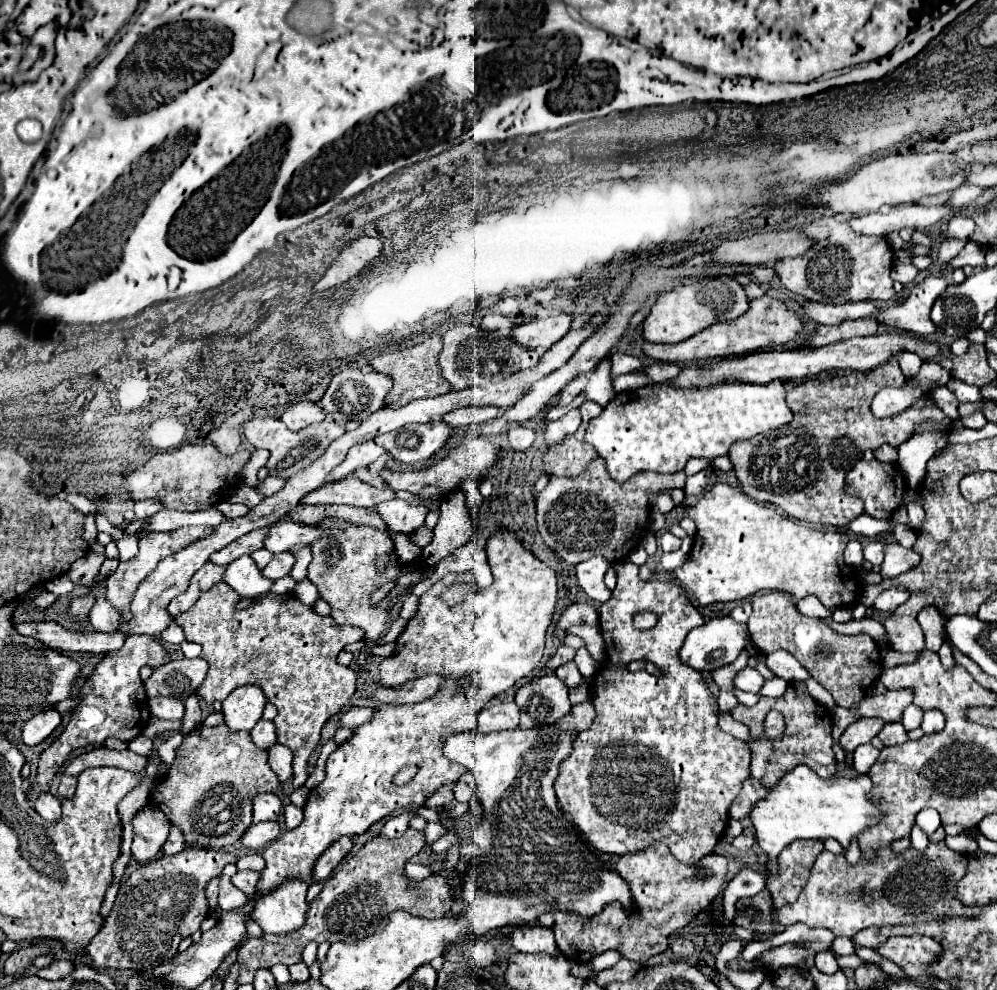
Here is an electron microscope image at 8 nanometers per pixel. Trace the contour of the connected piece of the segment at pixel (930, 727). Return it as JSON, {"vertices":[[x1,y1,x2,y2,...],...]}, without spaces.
{"vertices":[[926,710,924,712,924,720,922,720,924,734,940,732,940,730,944,730,944,724,946,724,946,718,944,718,944,714,940,710]]}

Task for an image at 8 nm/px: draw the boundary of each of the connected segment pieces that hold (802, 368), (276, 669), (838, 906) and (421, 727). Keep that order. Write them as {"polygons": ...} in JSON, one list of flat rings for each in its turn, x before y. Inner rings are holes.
{"polygons":[[[894,332,894,334,874,334,874,336,866,336,866,338,842,340,842,342,822,346,822,348,758,350,756,354,714,362,710,366,688,366,678,376,678,380,686,388,696,388,696,386,702,386,702,384,712,384,718,378,738,378,738,380,746,380,746,382,766,384,766,382,772,382,776,378,808,378,808,376,816,376,820,372,838,370,838,368,868,372,868,370,874,370,876,366,884,364,886,360,896,358,900,352,906,352,906,350,918,354,926,362,942,354,942,350,936,342,926,342,926,340,920,340,920,338,910,338,910,336,902,336,902,334]],[[218,582,216,586,206,590,190,610,174,618,184,628,186,640,200,642,202,646,200,658,204,658,210,666,196,694,206,704,214,704,216,700,222,702,238,686,244,686,244,684,260,686,268,702,278,708,278,716,272,720,276,726,276,742,282,746,288,746,294,752,292,786,298,790,304,786,308,778,306,762,320,740,320,730,324,722,332,714,344,710,344,706,348,706,350,698,356,692,356,674,350,668,340,666,336,662,336,656,346,644,362,640,364,630,356,626,338,626,332,616,320,616,318,612,314,612,314,608,304,606,294,594,276,596,272,592,266,592,248,610,236,610,234,604,238,600,240,596,228,584]],[[944,842,928,844,924,852,916,848,908,848,904,854,896,854,890,846,884,846,880,854,872,862,864,862,864,854,860,856,858,864,848,864,844,854,832,854,832,852,822,852,816,858,816,864,812,868,810,880,800,892,798,900,794,904,778,908,778,922,782,926,792,926,796,922,808,924,808,926,818,926,818,928,828,928,834,932,834,936,846,936,852,938,864,928,870,926,880,926,880,924,914,924,920,920,944,920,948,916,968,916,974,918,980,914,980,908,968,908,956,898,956,884,960,878,964,878,968,868,968,856,950,850],[862,890,862,894,870,894,874,902,866,904,864,900,852,900,852,894]],[[498,530,488,538,486,544,488,564,494,574,494,582,484,588,476,590,468,600,446,606,440,600,440,594,454,582,468,582,466,574,446,574,442,580,434,582,422,596,416,614,408,620,404,632,396,640,396,650,392,656,384,658,380,662,380,682,388,688,398,688,406,684,408,680,426,676,426,674,440,674,446,680,440,684,440,690,418,704,406,704,406,706,388,706,380,704,376,706,376,712,372,720,368,720,364,726,358,726,352,734,352,738,344,744,340,744,328,758,326,764,326,778,320,786,316,786,308,802,304,806,304,822,284,832,278,840,268,844,262,850,262,858,266,860,266,868,260,872,258,882,258,894,268,892,282,882,290,878,300,878,304,882,312,882,312,866,320,858,320,854,338,838,342,836,360,836,364,834,372,824,378,820,390,816,396,810,402,808,418,808,424,806,426,798,436,792,440,786,448,782,456,782,466,770,464,766,450,762,444,754,444,742,452,734,460,732,472,732,476,730,476,716,486,706,486,702,500,692,506,692,510,686,514,686,518,680,526,678,542,660,544,654,544,638,546,630,552,622,554,606,556,606,556,574,550,566,546,566,542,560,538,560,530,550,526,550,508,530],[406,764,418,766,416,778,406,786,392,784,392,778,398,770,402,770]]]}

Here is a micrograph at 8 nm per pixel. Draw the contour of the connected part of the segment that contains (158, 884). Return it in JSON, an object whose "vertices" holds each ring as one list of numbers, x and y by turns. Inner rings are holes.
{"vertices":[[186,848,176,856,160,856,142,864,122,882,100,934,86,946,90,960,98,968,152,972,162,962,174,958,178,944,194,934,202,920,208,918,210,908,206,902,200,902,206,884,220,876,226,864,234,864,236,860,228,852]]}

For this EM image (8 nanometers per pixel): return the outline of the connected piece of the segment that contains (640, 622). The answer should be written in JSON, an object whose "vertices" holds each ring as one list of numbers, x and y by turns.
{"vertices":[[640,612,640,614,636,614,634,624,640,630,648,630,648,628,652,628,656,624,656,614,652,614,652,612]]}

